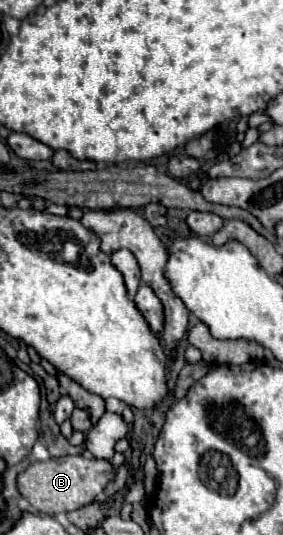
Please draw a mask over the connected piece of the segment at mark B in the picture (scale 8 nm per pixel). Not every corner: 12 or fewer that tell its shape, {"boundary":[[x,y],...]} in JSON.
{"boundary":[[110,461],[30,463],[16,487],[36,511],[74,511],[104,491]]}

